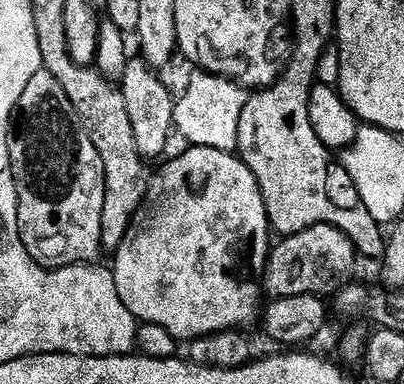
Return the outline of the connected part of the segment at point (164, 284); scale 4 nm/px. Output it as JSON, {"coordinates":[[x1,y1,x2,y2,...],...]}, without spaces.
{"coordinates":[[199,145,186,147,186,150,179,157,172,158,159,173,157,170,153,174,150,192,146,194,142,208,138,216,135,217,134,224,127,231,126,237,120,243,120,247,113,254,112,272,116,291,120,295,124,307,128,307,128,311,132,311,132,315,138,318,139,322,146,324,147,321,150,325,159,325,164,332,171,333,176,340,182,341,181,343,195,341,196,338,206,337,209,333,219,333,229,329,245,330,250,327,246,325,252,324,257,317,259,320,264,309,264,278,266,276,266,263,270,260,272,248,270,237,272,238,272,230,264,207,264,199,260,195,260,187,250,168,242,162,241,156,216,151,212,147,200,147]]}

